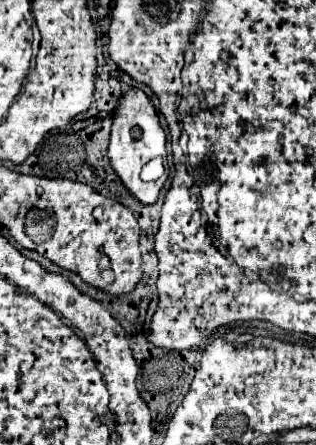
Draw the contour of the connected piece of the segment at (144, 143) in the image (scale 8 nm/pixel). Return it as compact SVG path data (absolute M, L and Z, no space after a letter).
M128 87L120 101L118 107L114 111L114 125L112 125L112 137L110 137L110 147L108 147L108 157L110 163L114 167L114 171L118 173L118 177L122 179L122 183L126 185L126 189L138 197L142 203L154 203L160 189L163 189L164 184L169 175L169 168L163 176L153 182L140 181L140 169L154 157L164 157L166 155L166 133L160 127L158 115L154 111L152 101L148 99L148 95L138 89L138 87Z

